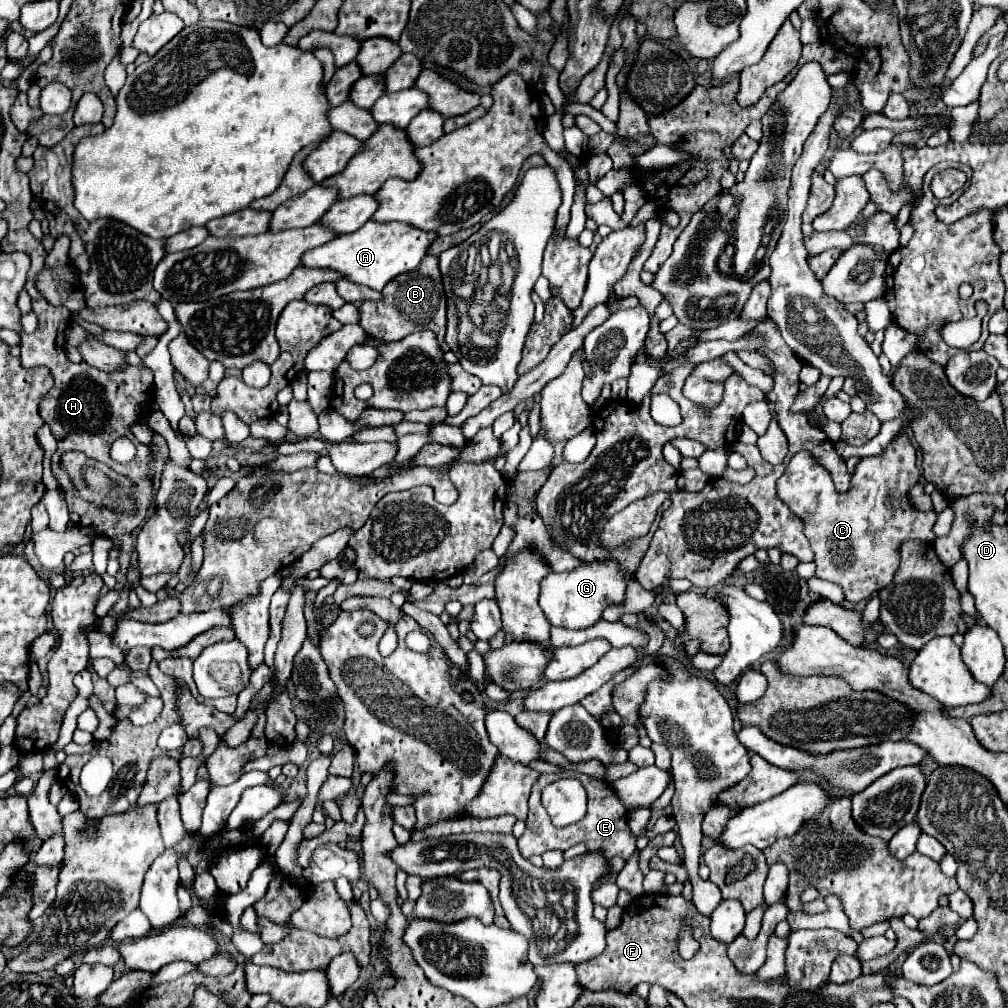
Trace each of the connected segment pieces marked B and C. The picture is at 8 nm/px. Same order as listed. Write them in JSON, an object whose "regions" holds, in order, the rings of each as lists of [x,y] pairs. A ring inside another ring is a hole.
{"regions":[[[[426,256],[424,264],[416,268],[416,272],[398,276],[396,280],[388,282],[386,288],[382,290],[384,300],[382,302],[364,302],[360,306],[360,326],[364,328],[366,334],[372,338],[380,338],[384,342],[394,342],[402,340],[404,336],[420,330],[432,330],[436,334],[438,346],[446,352],[446,300],[444,300],[444,288],[440,280],[440,270],[438,270],[438,258]]],[[[898,434],[880,454],[860,460],[860,464],[856,466],[856,474],[852,476],[850,492],[846,492],[846,494],[836,492],[828,470],[822,468],[818,464],[818,460],[810,452],[804,452],[804,450],[792,456],[786,472],[782,474],[782,478],[776,484],[776,490],[778,490],[778,498],[788,508],[792,508],[792,512],[804,524],[804,534],[810,540],[810,546],[816,554],[816,558],[814,558],[816,576],[822,580],[840,584],[846,600],[856,604],[856,602],[880,592],[882,586],[888,586],[894,580],[898,562],[900,562],[900,544],[904,540],[932,542],[936,538],[932,532],[932,526],[936,522],[936,512],[918,510],[908,500],[908,492],[918,482],[918,478],[920,478],[920,470],[916,468],[916,448],[912,446],[912,442],[906,434]]]]}

